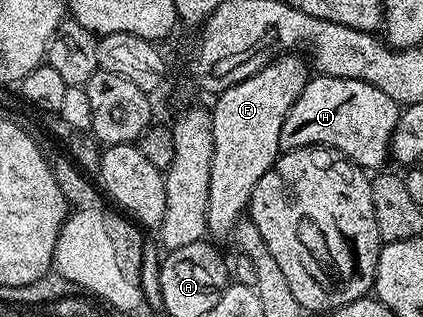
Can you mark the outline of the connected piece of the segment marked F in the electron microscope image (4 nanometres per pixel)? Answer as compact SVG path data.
M297 53L276 56L263 69L247 77L247 81L239 81L239 85L231 85L231 89L216 96L217 104L211 107L213 156L211 189L207 193L208 234L214 235L214 240L228 240L232 236L238 220L246 214L259 177L263 177L282 154L279 133L283 121L287 121L291 105L295 105L299 93L303 93L311 78L310 64L306 60L305 64L299 56Z

